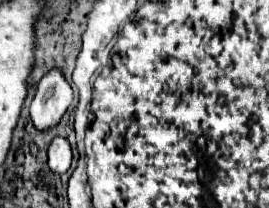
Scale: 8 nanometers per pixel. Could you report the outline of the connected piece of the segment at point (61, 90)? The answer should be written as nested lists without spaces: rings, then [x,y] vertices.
[[[52,69],[38,83],[38,91],[30,103],[30,117],[38,131],[46,133],[56,127],[72,105],[72,87],[60,69]]]

